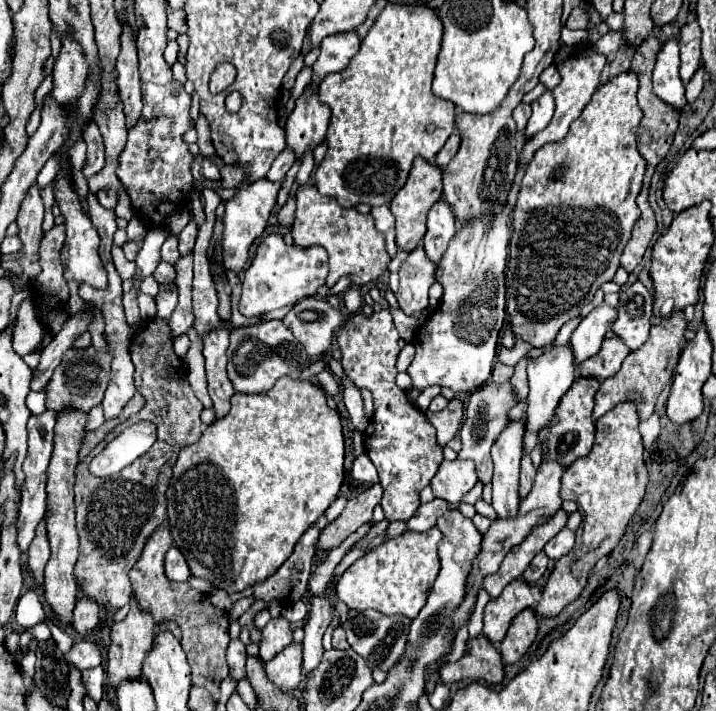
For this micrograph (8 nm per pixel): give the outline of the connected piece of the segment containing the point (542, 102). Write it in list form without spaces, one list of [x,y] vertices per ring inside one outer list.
[[[545,91],[539,99],[535,99],[531,103],[531,107],[533,107],[533,115],[531,115],[531,119],[527,123],[527,129],[525,129],[527,137],[539,133],[541,129],[545,129],[549,125],[551,117],[553,117],[553,111],[555,111],[555,101],[553,101],[551,91]]]

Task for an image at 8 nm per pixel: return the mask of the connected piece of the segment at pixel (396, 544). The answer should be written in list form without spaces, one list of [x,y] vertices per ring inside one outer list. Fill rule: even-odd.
[[[437,527],[425,533],[405,531],[403,535],[385,541],[383,545],[371,549],[365,557],[357,559],[337,581],[337,597],[357,611],[375,609],[383,615],[401,613],[409,619],[415,619],[423,609],[429,589],[439,573],[437,543],[441,541],[441,531]]]

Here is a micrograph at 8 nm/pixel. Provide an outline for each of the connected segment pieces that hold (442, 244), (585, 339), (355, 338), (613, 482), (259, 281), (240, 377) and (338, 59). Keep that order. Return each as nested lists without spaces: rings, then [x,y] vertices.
[[[441,197],[431,211],[427,213],[427,233],[423,237],[423,247],[427,251],[427,257],[437,265],[455,235],[455,215],[447,201]]]
[[[607,303],[595,307],[575,329],[571,335],[571,347],[575,353],[575,363],[581,363],[589,357],[593,357],[601,349],[601,341],[605,339],[607,331],[611,329],[611,323],[615,321],[617,311],[609,307]]]
[[[389,311],[373,313],[371,317],[357,313],[349,317],[339,333],[335,333],[341,349],[341,367],[357,387],[367,387],[373,393],[373,417],[365,429],[365,453],[377,467],[383,499],[381,507],[389,521],[407,521],[419,507],[419,491],[429,485],[437,467],[443,461],[443,451],[435,439],[435,427],[423,411],[419,411],[395,383],[395,363],[399,355],[399,333]]]
[[[625,401],[619,403],[615,409],[611,409],[609,413],[605,413],[597,423],[595,423],[595,443],[593,449],[587,457],[585,463],[579,463],[581,459],[577,459],[575,463],[571,463],[561,479],[561,499],[563,501],[575,501],[577,503],[577,511],[581,513],[581,543],[577,547],[573,547],[573,551],[569,551],[567,555],[563,555],[553,571],[549,573],[549,579],[543,587],[543,597],[541,601],[535,603],[533,611],[537,617],[555,617],[565,605],[569,605],[571,601],[575,601],[579,597],[579,593],[583,591],[585,583],[587,583],[587,575],[589,571],[595,567],[595,563],[609,555],[617,543],[621,541],[627,523],[631,521],[633,513],[637,511],[643,495],[645,495],[645,487],[647,487],[647,467],[645,467],[645,459],[643,459],[643,441],[641,441],[641,433],[639,433],[639,419],[637,419],[637,409],[633,403]]]
[[[267,235],[263,243],[257,247],[257,255],[251,267],[243,277],[243,293],[239,299],[239,313],[245,317],[257,317],[269,313],[279,307],[293,305],[305,295],[317,293],[321,285],[325,285],[327,277],[327,251],[323,247],[299,249],[295,245],[287,245],[281,235]]]
[[[263,321],[257,325],[235,329],[231,333],[231,345],[227,349],[227,357],[229,357],[227,375],[237,393],[269,391],[279,377],[299,371],[307,361],[303,345],[299,345],[299,341],[281,321]]]
[[[357,31],[351,33],[339,33],[339,35],[329,35],[327,39],[321,41],[321,53],[317,61],[313,63],[313,75],[311,75],[311,89],[317,89],[319,83],[331,75],[339,73],[347,67],[349,59],[359,51],[361,39]]]

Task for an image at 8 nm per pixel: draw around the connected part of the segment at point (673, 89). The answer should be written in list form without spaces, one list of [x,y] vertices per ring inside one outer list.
[[[675,37],[667,39],[659,49],[653,67],[653,91],[655,95],[659,95],[659,99],[679,111],[687,105],[685,87],[679,79],[679,47]]]

